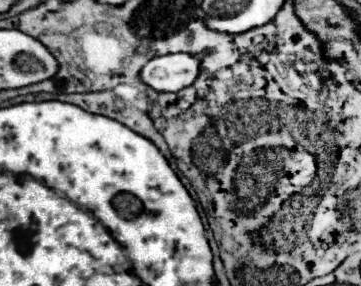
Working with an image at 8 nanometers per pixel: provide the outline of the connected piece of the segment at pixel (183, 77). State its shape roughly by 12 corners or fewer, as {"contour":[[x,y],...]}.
{"contour":[[191,54],[151,58],[139,72],[155,92],[179,92],[199,74]]}

